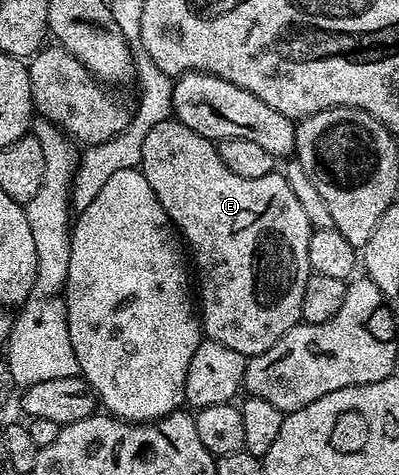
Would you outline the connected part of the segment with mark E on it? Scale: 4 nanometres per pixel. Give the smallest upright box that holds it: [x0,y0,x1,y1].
[140,120,312,359]

